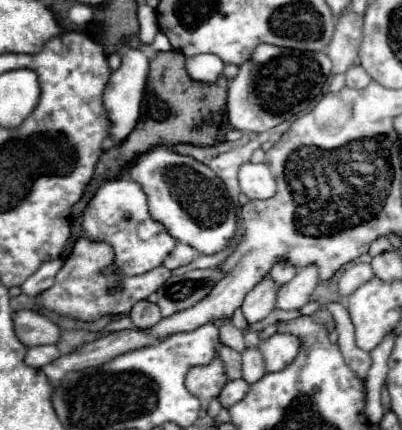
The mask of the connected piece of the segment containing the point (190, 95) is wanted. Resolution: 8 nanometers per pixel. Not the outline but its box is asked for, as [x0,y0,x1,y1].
[74,51,228,217]

